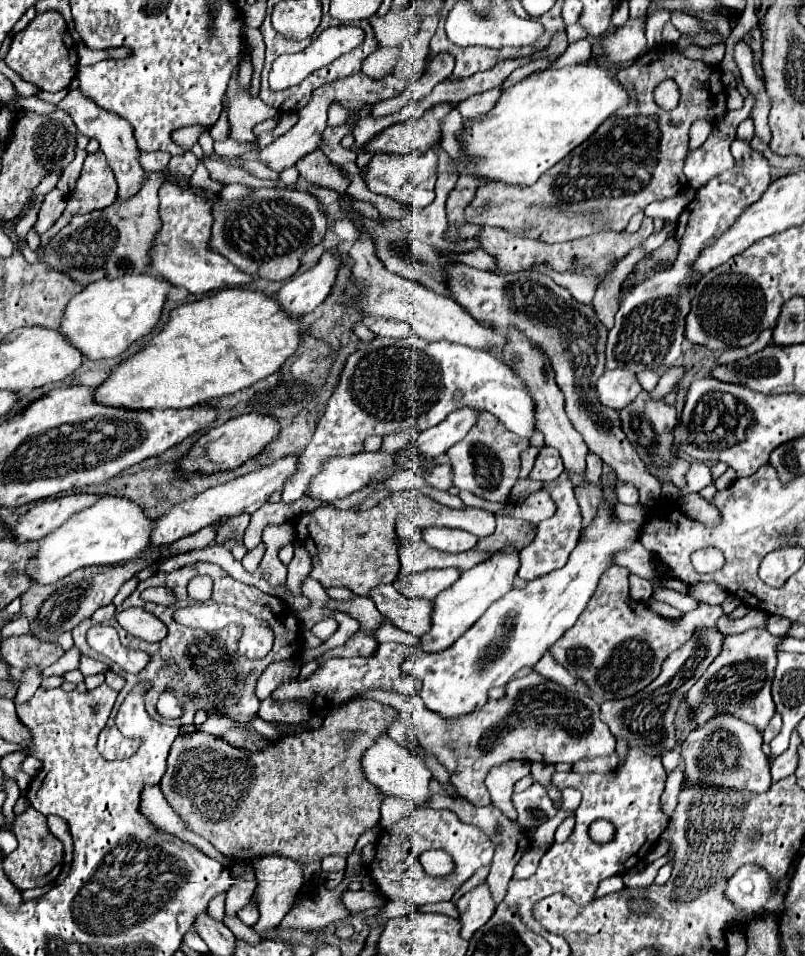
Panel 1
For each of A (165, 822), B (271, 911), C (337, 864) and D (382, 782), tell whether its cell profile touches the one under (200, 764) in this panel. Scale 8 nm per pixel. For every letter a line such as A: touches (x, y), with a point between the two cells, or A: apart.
A: touches (185, 824)
B: touches (276, 854)
C: touches (330, 855)
D: touches (364, 769)

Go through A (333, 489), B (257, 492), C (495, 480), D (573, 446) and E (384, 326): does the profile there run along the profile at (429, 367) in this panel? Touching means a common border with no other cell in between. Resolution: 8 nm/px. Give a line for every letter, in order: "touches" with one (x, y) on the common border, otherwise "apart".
A: touches (328, 459)
B: touches (293, 474)
C: touches (505, 425)
D: touches (527, 389)
E: touches (394, 337)

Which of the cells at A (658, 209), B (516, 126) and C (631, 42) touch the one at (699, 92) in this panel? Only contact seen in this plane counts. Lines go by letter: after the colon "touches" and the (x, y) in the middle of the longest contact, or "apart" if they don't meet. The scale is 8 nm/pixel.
A: touches (660, 199)
B: touches (579, 144)
C: touches (633, 60)

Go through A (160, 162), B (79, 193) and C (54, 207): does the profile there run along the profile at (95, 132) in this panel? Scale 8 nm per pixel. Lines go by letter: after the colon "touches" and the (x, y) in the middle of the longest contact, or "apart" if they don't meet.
A: touches (139, 162)
B: touches (111, 170)
C: apart

